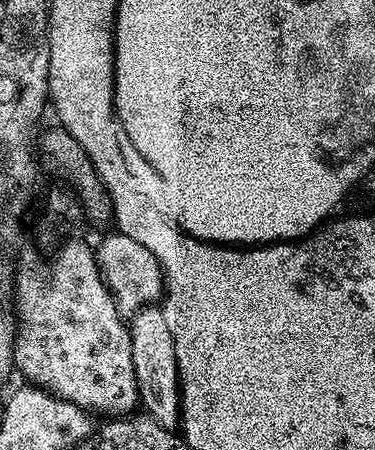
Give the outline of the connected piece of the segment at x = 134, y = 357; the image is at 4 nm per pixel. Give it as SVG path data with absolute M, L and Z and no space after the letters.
M154 303L143 306L142 309L132 314L128 327L131 335L131 363L135 363L140 408L148 413L151 419L155 419L159 427L176 430L181 423L181 384L175 363L175 339L171 339L171 330L167 327L167 319L163 315L161 305Z

